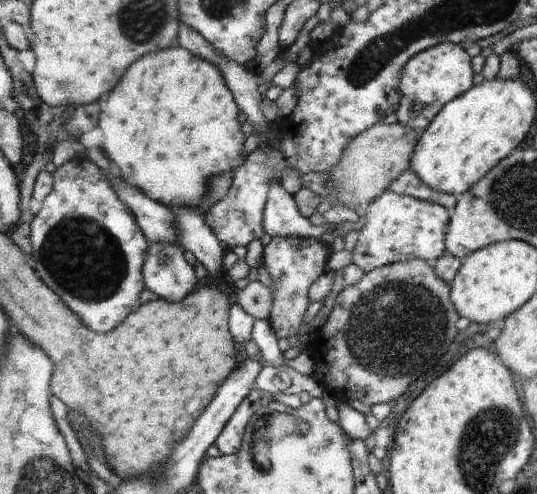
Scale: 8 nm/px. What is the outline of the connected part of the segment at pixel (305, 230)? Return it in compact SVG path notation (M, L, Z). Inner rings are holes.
M279 175L269 183L269 191L263 209L263 229L265 236L298 237L320 239L329 229L313 226L309 219L299 213L294 196L289 195L280 184Z

